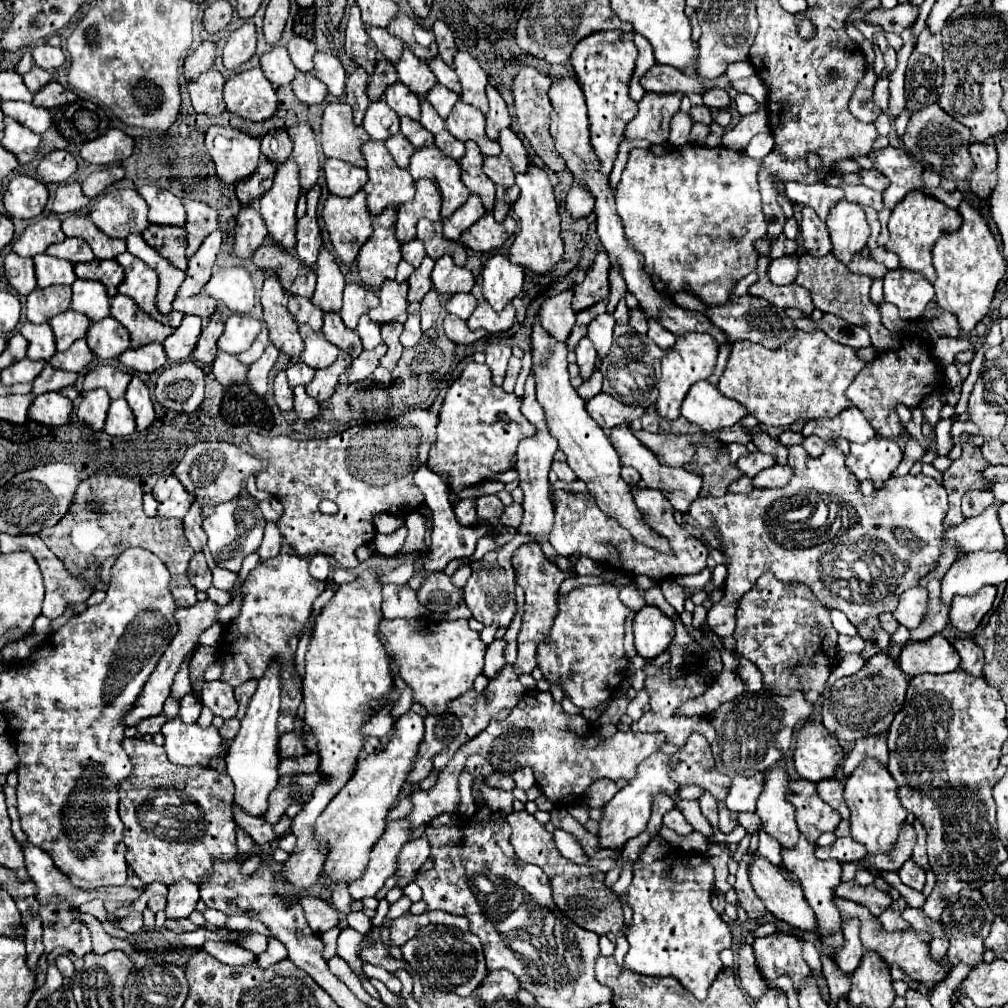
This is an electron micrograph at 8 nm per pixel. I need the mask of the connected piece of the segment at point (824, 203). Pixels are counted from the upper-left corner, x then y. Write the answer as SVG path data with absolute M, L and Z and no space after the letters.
M787 182L785 192L789 198L795 198L803 206L811 206L821 220L827 218L829 210L837 206L837 202L845 200L845 192L839 186L827 186L827 184L799 184L799 182Z

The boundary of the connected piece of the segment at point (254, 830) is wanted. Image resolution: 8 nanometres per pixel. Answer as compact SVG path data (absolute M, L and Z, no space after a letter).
M239 814L239 822L237 826L243 826L243 830L257 842L257 844L265 844L265 842L271 842L275 840L277 836L281 836L282 826L284 826L284 833L291 827L291 819L284 817L276 824L271 825L269 822L265 822L265 818L255 818L255 816L247 816L247 814Z

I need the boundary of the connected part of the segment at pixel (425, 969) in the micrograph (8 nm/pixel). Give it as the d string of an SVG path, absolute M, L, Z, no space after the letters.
M427 926L421 928L415 938L401 946L403 958L419 974L423 986L437 992L453 992L457 996L473 996L473 992L483 984L487 976L483 946L473 932L463 932L449 926Z

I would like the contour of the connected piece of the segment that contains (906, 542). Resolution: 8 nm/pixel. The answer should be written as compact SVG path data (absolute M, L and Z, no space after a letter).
M849 406L835 418L821 418L821 420L809 420L803 430L803 436L815 434L827 442L825 452L819 458L811 458L803 446L789 446L789 464L795 468L793 478L787 482L787 486L773 488L773 490L753 490L749 494L725 494L721 498L697 498L691 504L691 516L705 528L711 528L711 520L715 518L719 530L721 530L721 542L727 550L725 562L729 568L727 582L725 582L725 596L721 602L717 602L707 612L707 624L709 628L719 636L727 638L733 636L731 622L735 620L737 602L745 592L749 592L755 586L755 580L771 570L779 580L783 582L803 582L813 590L813 594L831 610L841 610L851 620L851 624L857 628L859 636L863 640L871 640L873 632L879 626L879 614L893 612L899 600L899 594L903 594L907 588L913 588L931 566L935 566L939 558L939 550L943 540L957 542L963 552L975 552L975 550L1005 550L1007 538L1001 530L1001 524L997 520L995 508L1003 504L1001 500L995 500L979 518L967 518L963 524L955 528L945 528L943 518L948 512L948 494L941 484L937 484L933 478L917 474L917 476L901 476L901 478L889 478L879 490L875 490L869 496L863 496L859 490L857 478L847 470L843 452L833 444L837 438L845 440L871 440L873 428L863 418L863 414Z

